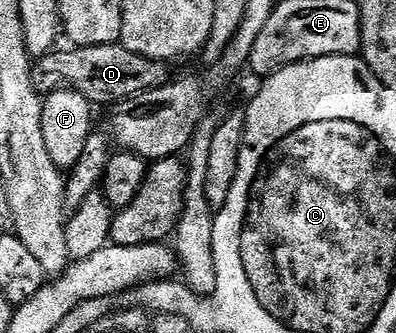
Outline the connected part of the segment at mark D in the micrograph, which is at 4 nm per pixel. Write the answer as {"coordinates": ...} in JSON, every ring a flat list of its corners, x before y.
{"coordinates":[[115,42,98,46,78,46,69,48,66,54,57,53,40,55,33,63,33,83,43,96,53,90,68,88,82,91,94,107,112,107,118,102,134,98,136,94,166,86,171,80,170,67,166,63,139,56]]}

